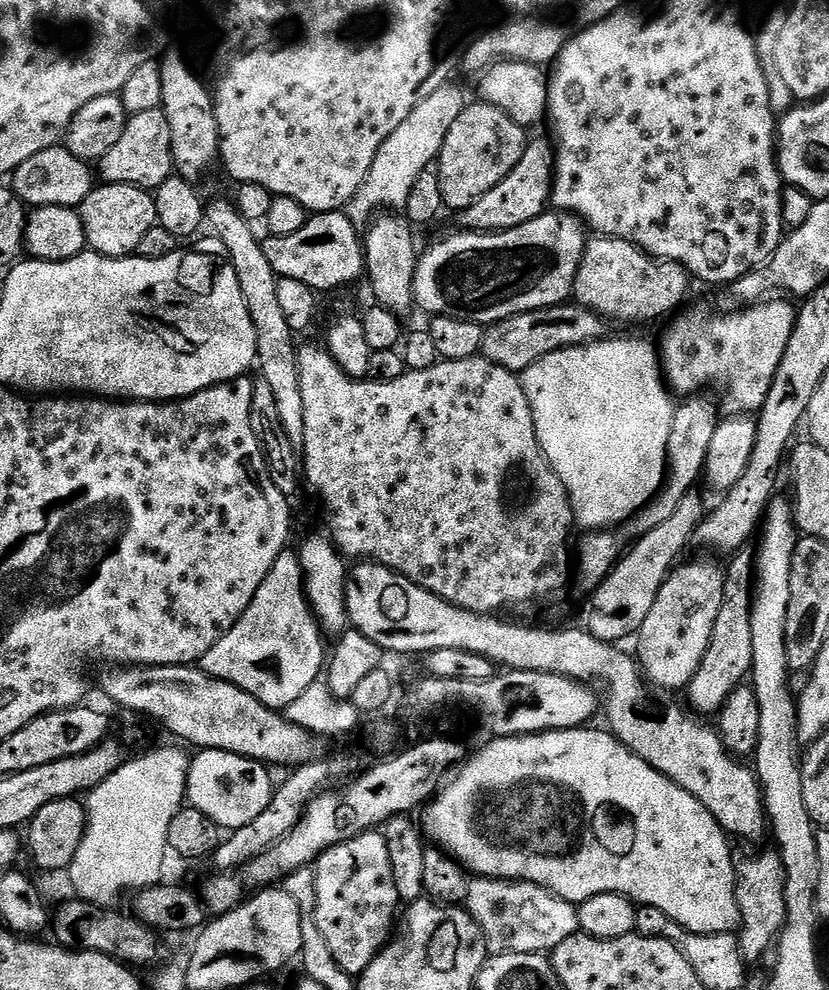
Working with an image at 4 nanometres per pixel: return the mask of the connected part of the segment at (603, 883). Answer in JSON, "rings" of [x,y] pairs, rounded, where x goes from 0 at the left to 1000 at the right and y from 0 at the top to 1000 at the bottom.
{"rings":[[[719,733],[683,735],[679,739],[650,739],[648,743],[606,743],[590,746],[587,748],[590,752],[586,753],[585,756],[577,757],[571,764],[568,761],[568,763],[561,767],[560,771],[554,773],[551,780],[555,781],[552,781],[550,785],[546,783],[544,787],[532,795],[531,799],[516,808],[514,815],[510,817],[510,820],[513,819],[511,828],[509,827],[509,839],[513,845],[515,845],[525,856],[539,862],[539,864],[542,861],[542,863],[546,865],[542,866],[544,866],[554,876],[563,879],[574,887],[583,887],[586,889],[633,889],[634,891],[647,893],[649,896],[659,898],[660,901],[667,901],[673,907],[678,907],[683,911],[688,911],[696,915],[706,913],[712,907],[717,907],[721,903],[739,901],[747,905],[758,906],[759,909],[766,911],[768,914],[783,913],[784,915],[794,915],[794,919],[799,919],[799,923],[803,923],[809,932],[823,935],[829,941],[840,942],[842,946],[855,945],[856,943],[871,943],[872,941],[887,942],[893,935],[893,916],[888,910],[888,873],[885,872],[885,868],[883,869],[883,857],[878,854],[881,848],[873,837],[865,832],[862,826],[856,822],[856,818],[852,818],[852,814],[847,814],[847,810],[842,810],[842,806],[837,806],[828,798],[823,798],[813,789],[805,788],[799,781],[794,778],[789,778],[774,766],[770,766],[754,754],[754,752],[749,752],[748,748],[738,742],[737,738],[727,737],[729,739],[723,739],[721,736],[714,734]]]}

